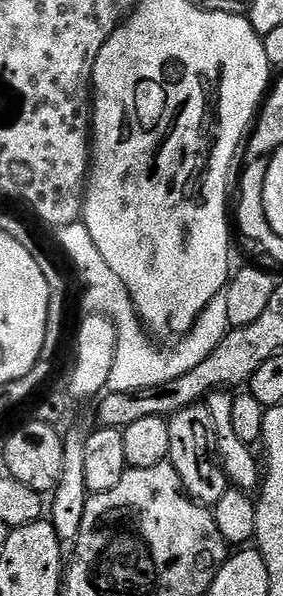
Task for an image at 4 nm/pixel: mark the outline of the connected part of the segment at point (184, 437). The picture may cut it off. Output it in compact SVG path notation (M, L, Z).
M206 404L190 405L177 411L169 419L169 464L175 468L181 479L183 489L191 500L201 505L214 507L221 495L229 487L227 476L215 455L215 436L213 435L213 415L209 415Z

